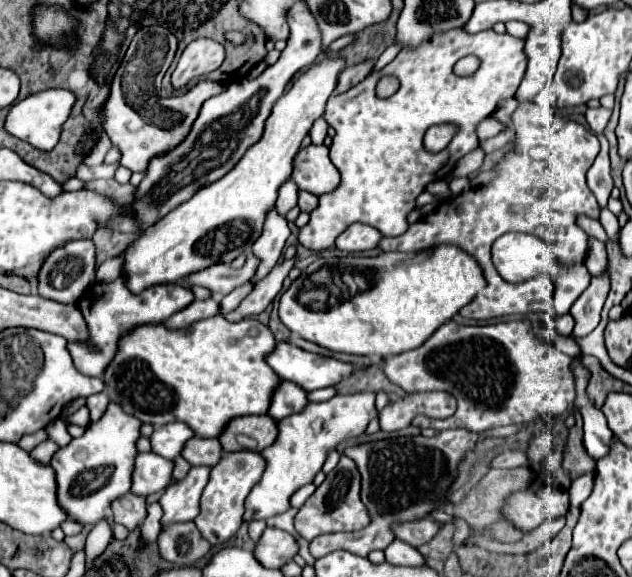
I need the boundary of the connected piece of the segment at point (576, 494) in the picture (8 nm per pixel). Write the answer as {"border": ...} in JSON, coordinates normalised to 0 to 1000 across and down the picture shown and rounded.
{"border":[[[929,821],[929,825],[916,825],[913,832],[907,832],[903,846],[900,846],[900,856],[903,856],[903,877],[919,877],[926,870],[926,863],[935,856],[935,846],[938,842],[938,821]]]}

